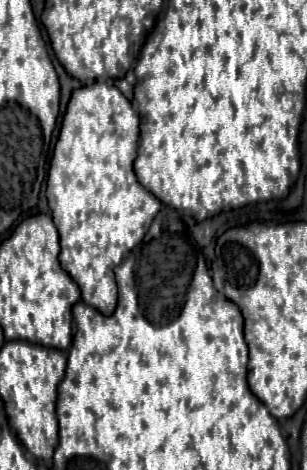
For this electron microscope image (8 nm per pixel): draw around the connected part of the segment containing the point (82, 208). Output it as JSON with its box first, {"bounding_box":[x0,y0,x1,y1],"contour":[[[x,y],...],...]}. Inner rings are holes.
{"bounding_box":[46,82,160,314],"contour":[[[92,82],[76,88],[66,106],[62,118],[58,142],[54,146],[54,156],[50,160],[46,198],[51,217],[60,234],[60,264],[72,276],[82,292],[82,300],[102,314],[112,314],[116,308],[116,284],[114,268],[122,262],[122,256],[130,252],[150,228],[152,218],[160,210],[160,200],[150,194],[134,174],[134,158],[138,148],[140,118],[132,108],[130,100],[112,82]]]}

